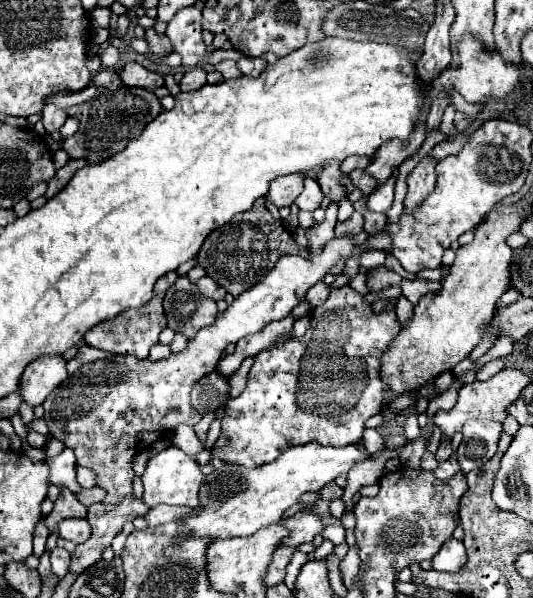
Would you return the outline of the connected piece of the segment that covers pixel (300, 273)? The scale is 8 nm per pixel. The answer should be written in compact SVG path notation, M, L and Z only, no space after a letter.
M353 233L333 237L319 253L309 251L307 259L301 255L283 255L261 283L235 297L211 327L199 331L199 335L195 335L181 353L171 353L169 359L157 363L147 359L139 361L131 355L113 355L89 345L83 345L77 351L77 355L67 363L67 379L43 401L43 419L51 435L75 451L77 465L89 467L97 473L97 485L107 491L107 497L103 499L105 503L119 503L119 499L131 493L135 475L131 461L137 453L155 443L139 441L139 435L151 435L157 439L163 431L171 431L181 423L199 423L203 415L189 399L193 385L203 375L215 371L215 363L229 343L237 343L239 339L261 331L271 321L285 319L295 305L303 303L307 291L321 281L331 267L339 263L339 259L347 261L353 255L353 239Z

